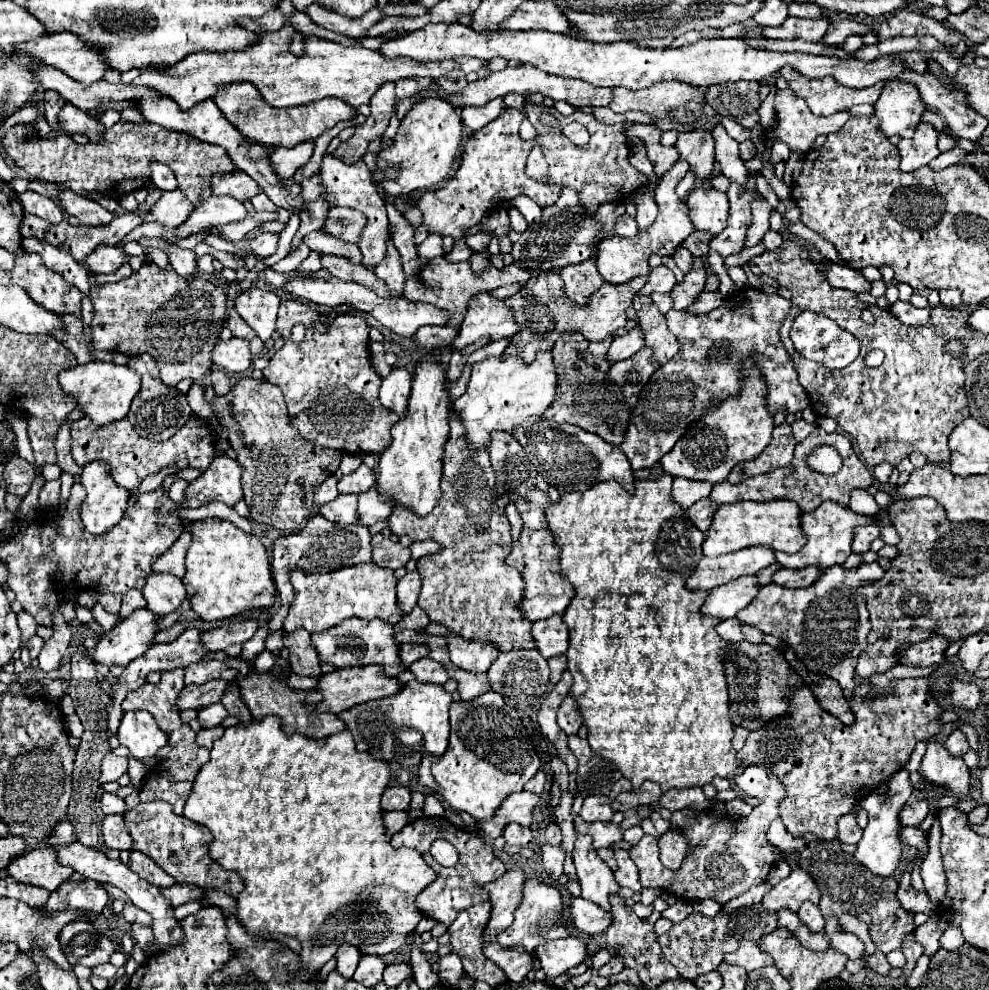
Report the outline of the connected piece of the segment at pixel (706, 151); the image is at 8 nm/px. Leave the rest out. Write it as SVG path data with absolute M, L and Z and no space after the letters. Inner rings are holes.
M711 130L685 132L677 136L677 150L681 158L691 164L691 170L697 174L697 182L707 182L711 178L715 162L715 140Z

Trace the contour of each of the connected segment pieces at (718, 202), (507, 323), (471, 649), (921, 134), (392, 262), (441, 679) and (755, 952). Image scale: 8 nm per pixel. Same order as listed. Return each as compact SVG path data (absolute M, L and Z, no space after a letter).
M697 186L687 198L687 208L695 230L719 234L727 226L729 202L725 192L719 192L711 186Z
M483 292L477 298L471 300L469 310L465 312L461 332L453 342L453 350L461 350L467 344L489 338L489 340L501 340L511 338L521 328L515 322L513 312L505 306L505 300L495 298L491 292Z
M447 636L449 638L449 654L451 662L467 672L487 672L491 662L497 658L499 650L491 642L471 642L461 636Z
M921 122L915 130L913 138L903 138L897 144L899 156L901 156L901 170L913 172L921 166L927 166L933 158L937 158L941 152L937 148L937 132L931 124Z
M387 242L387 258L383 258L383 262L379 262L379 266L375 266L375 274L389 286L393 296L403 294L405 274L401 268L401 262L399 262L399 252L395 250L393 242Z
M421 658L409 666L409 670L417 676L417 682L429 682L429 684L445 684L449 680L449 674L443 664L435 662L433 658Z
M743 940L735 952L725 954L725 962L743 966L747 972L773 964L773 960L767 952L761 952L755 942L747 942L747 940Z

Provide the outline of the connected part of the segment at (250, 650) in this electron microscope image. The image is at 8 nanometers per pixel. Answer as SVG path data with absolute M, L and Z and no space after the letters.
M268 621L264 622L256 631L253 638L243 643L242 645L242 654L243 659L245 660L253 660L265 650L265 640L268 636Z

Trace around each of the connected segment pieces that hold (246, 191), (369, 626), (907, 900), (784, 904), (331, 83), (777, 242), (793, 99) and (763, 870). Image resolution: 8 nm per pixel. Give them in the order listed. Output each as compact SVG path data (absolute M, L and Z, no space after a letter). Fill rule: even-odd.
M243 170L217 174L211 178L211 182L213 182L213 194L229 194L241 202L261 192L259 184L249 174L243 174Z
M347 618L347 622L341 622L339 626L333 626L331 630L311 634L311 640L321 660L335 664L337 668L385 664L389 676L397 676L405 670L403 662L399 662L399 644L395 642L395 630L391 624L385 624L381 620L371 622L371 620L361 620L361 618Z
M913 860L907 864L901 880L899 880L899 890L897 890L897 898L903 904L905 910L909 912L925 912L925 914L933 914L935 906L929 900L925 890L915 890L911 886L911 872L913 872Z
M795 868L785 880L781 880L763 896L763 906L769 912L777 912L781 908L791 908L797 912L805 900L819 904L819 898L821 894L815 886L815 880L803 868Z
M285 26L285 28L281 28L279 32L267 32L267 34L261 34L261 36L257 36L257 40L255 40L255 44L251 44L247 50L223 50L223 52L195 52L195 54L189 54L187 58L183 58L181 62L177 62L175 66L171 66L171 68L163 68L163 70L157 70L157 68L145 68L143 72L141 72L141 76L139 78L135 78L135 82L133 84L143 84L143 86L149 86L149 88L153 88L153 90L157 90L157 92L161 92L161 94L165 94L165 96L169 96L169 98L173 98L177 104L179 104L179 108L181 110L189 110L189 108L193 108L195 104L199 104L199 102L203 102L203 100L207 100L207 98L213 98L213 94L217 92L217 84L231 84L231 82L239 82L239 80L245 80L245 82L251 82L251 84L255 84L255 88L259 90L259 94L265 98L265 102L269 104L269 106L275 106L275 108L287 108L287 106L301 106L301 104L309 104L309 102L315 102L315 100L321 100L321 98L327 98L327 96L333 96L333 98L341 98L343 102L347 102L351 108L359 108L359 106L363 106L363 104L369 104L369 100L371 100L371 96L375 94L375 90L379 90L379 86L383 86L385 82L397 82L397 80L401 80L401 78L413 78L413 76L419 76L419 78L439 78L441 74L445 74L445 72L449 72L449 70L455 70L455 68L460 68L458 70L463 71L468 74L470 72L479 72L479 78L483 78L483 76L487 76L489 74L489 70L485 68L485 62L481 62L478 58L471 57L459 57L453 60L439 60L439 62L419 62L419 60L413 60L413 58L397 58L397 60L387 60L387 58L383 58L379 52L375 52L375 50L367 50L367 48L361 48L361 46L343 46L343 44L335 44L335 42L327 42L327 40L319 40L319 38L315 38L315 36L307 36L307 40L305 40L305 54L301 56L301 58L295 58L291 52L289 52L289 44L291 44L291 26Z
M767 230L767 234L763 236L763 244L765 244L765 250L777 250L783 242L783 236L781 232L775 232L775 230Z
M777 90L775 96L777 126L775 136L787 142L791 150L807 152L819 134L831 134L851 118L849 110L837 112L833 116L815 116L803 98L791 94L791 90Z
M745 766L745 770L735 776L735 783L745 794L757 796L761 804L753 808L749 816L733 822L727 814L710 812L710 809L700 812L697 822L684 830L691 848L679 870L669 870L661 864L659 846L653 836L643 836L641 842L629 850L631 860L639 868L639 882L643 888L661 888L685 900L711 898L719 904L727 904L729 900L745 894L751 884L765 882L775 862L795 856L795 850L777 854L777 848L767 840L769 824L779 818L779 802L785 798L783 782L779 782L779 778L765 766Z

